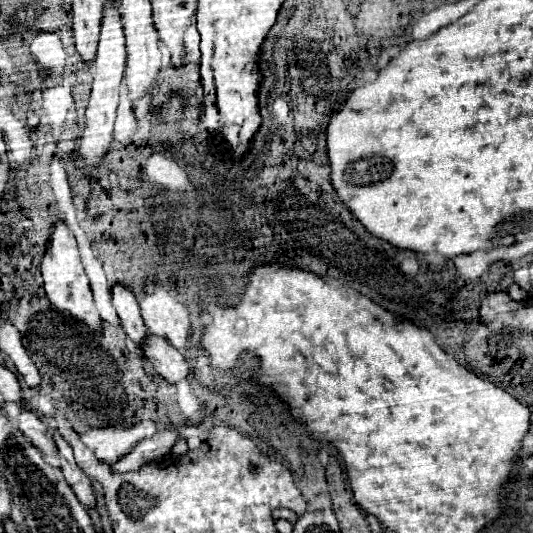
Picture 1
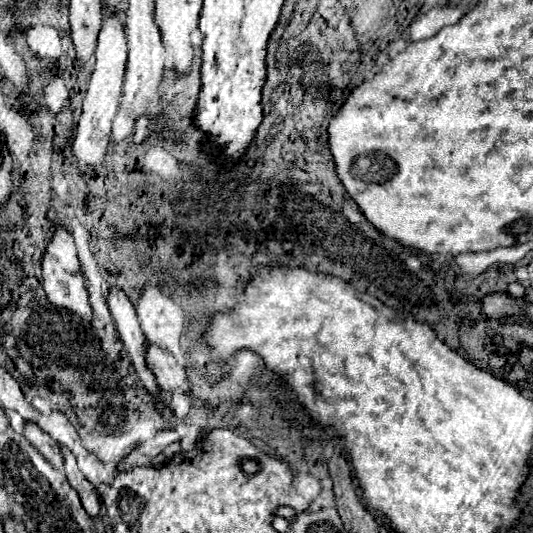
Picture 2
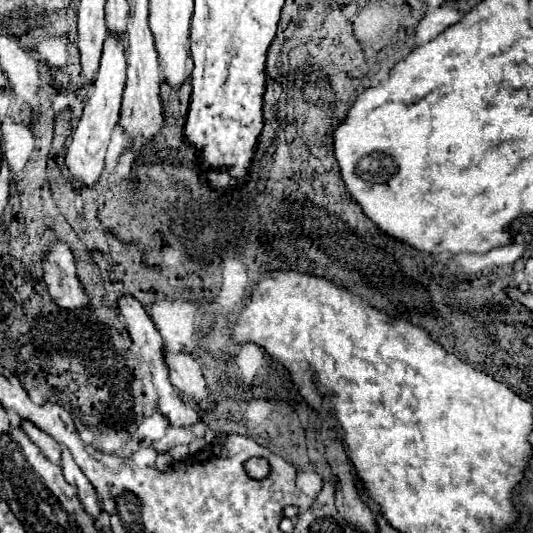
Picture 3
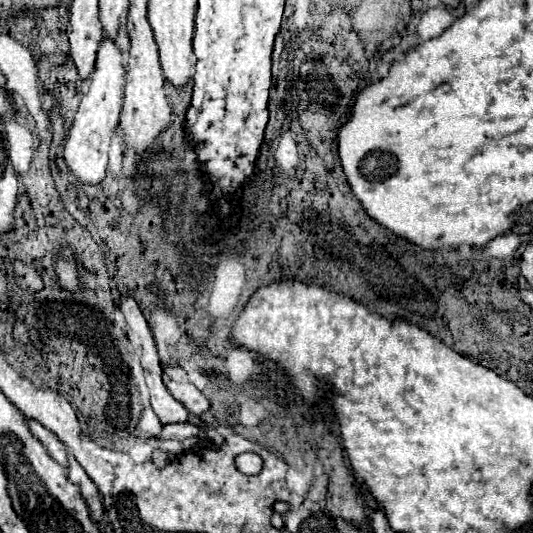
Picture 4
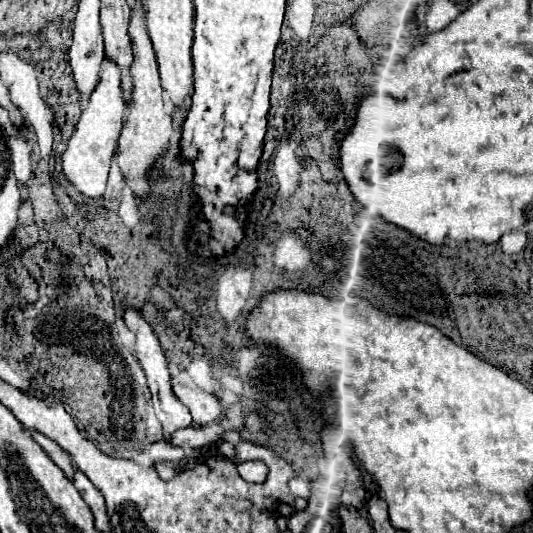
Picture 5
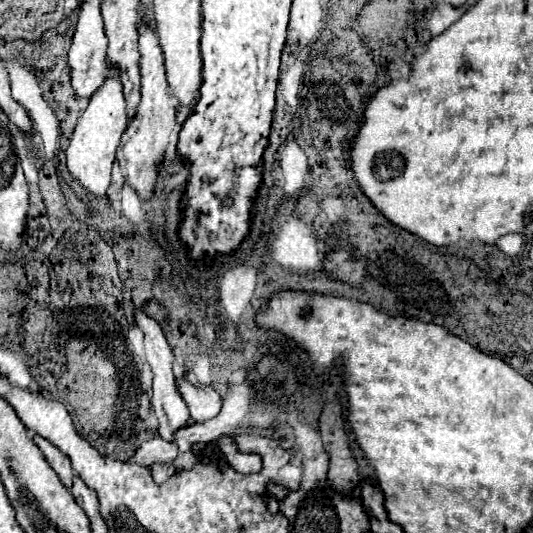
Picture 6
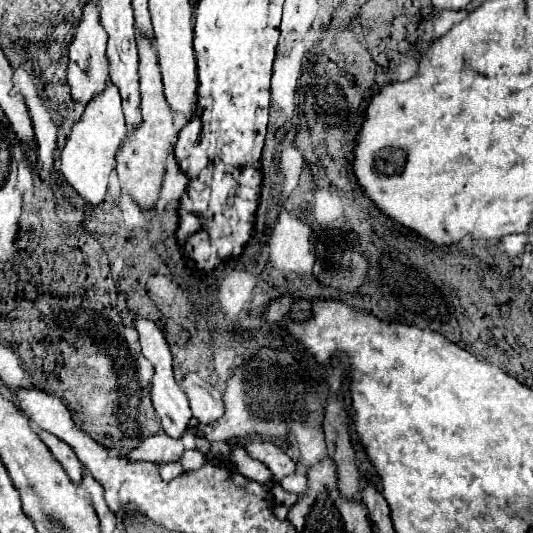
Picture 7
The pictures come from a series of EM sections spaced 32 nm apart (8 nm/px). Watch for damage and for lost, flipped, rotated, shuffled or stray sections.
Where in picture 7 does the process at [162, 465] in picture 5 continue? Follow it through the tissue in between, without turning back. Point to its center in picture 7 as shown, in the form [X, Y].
[169, 471]

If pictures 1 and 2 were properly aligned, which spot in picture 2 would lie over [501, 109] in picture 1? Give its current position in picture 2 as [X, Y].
[503, 114]

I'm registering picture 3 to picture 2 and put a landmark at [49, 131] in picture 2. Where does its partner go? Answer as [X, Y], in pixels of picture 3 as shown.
[49, 139]

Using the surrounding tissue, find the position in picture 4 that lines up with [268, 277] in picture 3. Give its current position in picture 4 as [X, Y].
[264, 282]

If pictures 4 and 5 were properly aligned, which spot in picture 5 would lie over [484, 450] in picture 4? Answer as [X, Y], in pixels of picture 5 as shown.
[479, 448]

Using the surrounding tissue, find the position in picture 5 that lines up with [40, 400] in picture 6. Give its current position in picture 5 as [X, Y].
[36, 400]

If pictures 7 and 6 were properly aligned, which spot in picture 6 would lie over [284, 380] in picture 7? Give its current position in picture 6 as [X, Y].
[284, 378]

